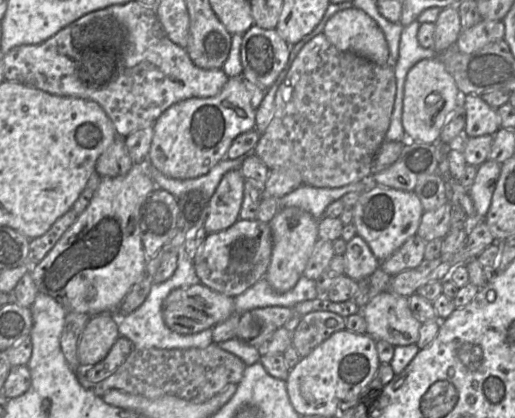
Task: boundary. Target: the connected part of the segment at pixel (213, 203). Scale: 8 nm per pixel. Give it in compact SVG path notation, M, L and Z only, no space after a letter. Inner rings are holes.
M231 170L222 177L208 203L204 222L208 234L225 230L239 219L244 182L240 170Z

